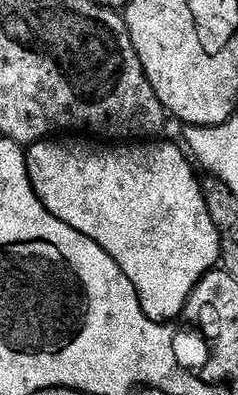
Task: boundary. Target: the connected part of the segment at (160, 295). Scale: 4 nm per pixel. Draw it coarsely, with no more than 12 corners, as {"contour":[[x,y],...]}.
{"contour":[[168,139],[27,146],[50,215],[94,239],[150,320],[221,264]]}

